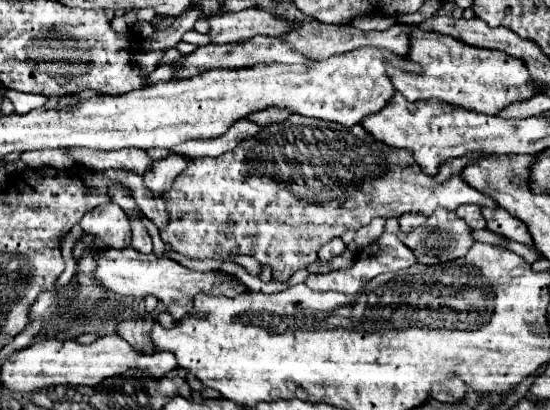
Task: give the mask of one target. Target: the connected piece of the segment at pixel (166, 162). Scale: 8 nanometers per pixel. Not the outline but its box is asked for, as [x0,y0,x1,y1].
[144,154,188,196]

